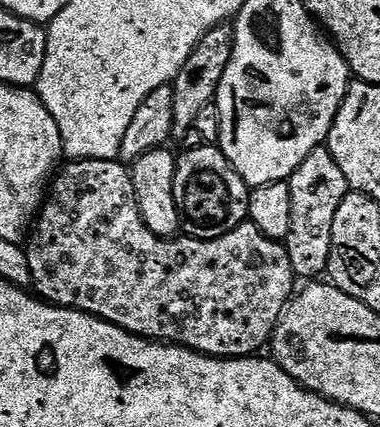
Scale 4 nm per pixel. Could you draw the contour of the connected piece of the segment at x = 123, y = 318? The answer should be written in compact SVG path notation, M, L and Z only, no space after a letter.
M82 158L69 161L67 164L69 166L64 171L61 169L55 175L54 181L47 191L46 201L40 207L40 213L35 219L30 237L26 242L28 263L32 273L32 286L43 301L51 302L54 306L68 306L72 310L84 310L87 314L94 315L95 318L104 318L107 322L113 322L115 326L121 326L131 334L139 334L141 338L174 342L177 346L188 346L192 350L198 351L199 354L209 354L215 358L246 358L263 351L260 349L263 346L265 349L271 343L272 333L275 332L276 325L284 317L284 311L288 309L288 303L294 297L294 289L292 290L294 275L288 248L283 241L266 236L251 220L246 220L238 228L226 232L226 236L218 236L214 240L202 240L187 236L159 238L154 232L150 232L150 228L146 228L146 224L142 220L140 209L136 203L132 172L123 161Z

